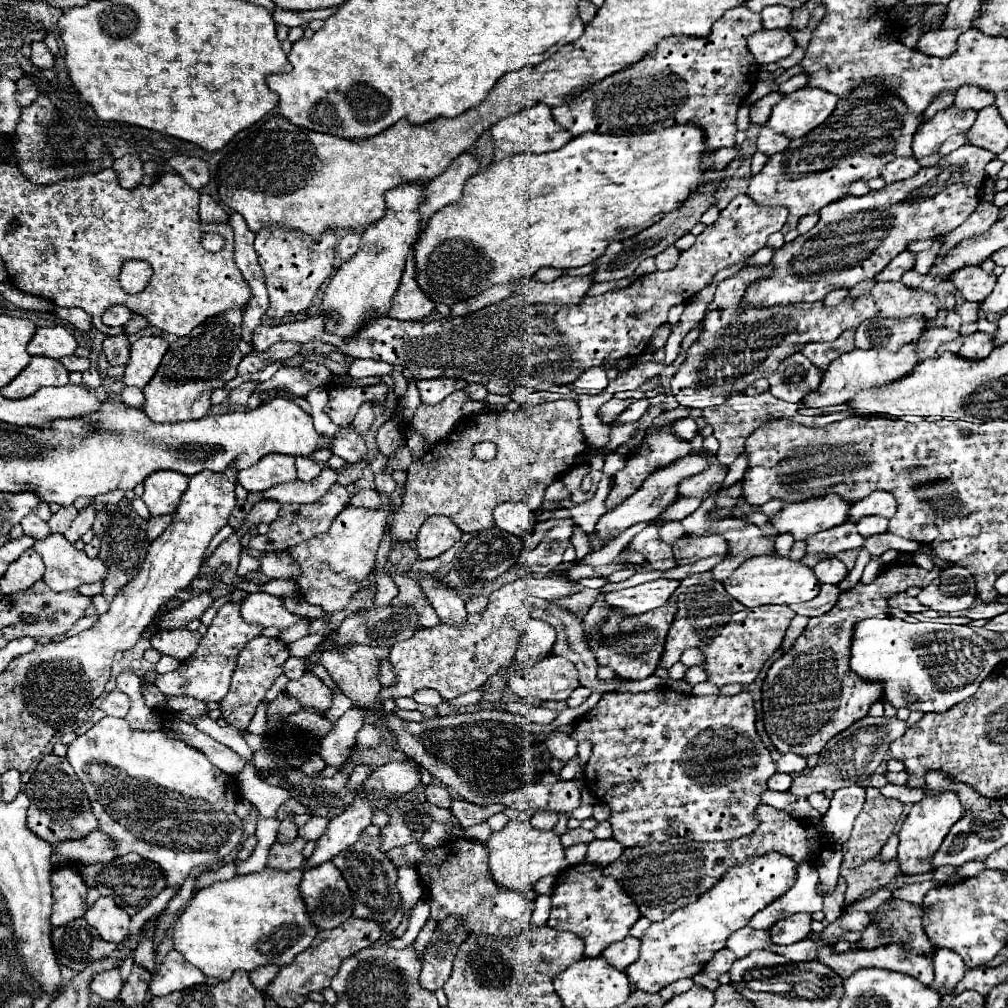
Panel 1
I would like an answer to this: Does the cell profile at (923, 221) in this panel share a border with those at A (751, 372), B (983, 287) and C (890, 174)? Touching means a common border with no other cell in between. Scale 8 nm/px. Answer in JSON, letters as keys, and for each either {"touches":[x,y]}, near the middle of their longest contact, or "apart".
{"A":{"touches":[773,304]},"B":"apart","C":{"touches":[912,175]}}

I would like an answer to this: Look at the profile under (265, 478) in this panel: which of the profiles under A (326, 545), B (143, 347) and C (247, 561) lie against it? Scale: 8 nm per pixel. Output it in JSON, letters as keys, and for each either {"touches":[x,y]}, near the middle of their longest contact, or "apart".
{"A":"apart","B":"apart","C":"apart"}

